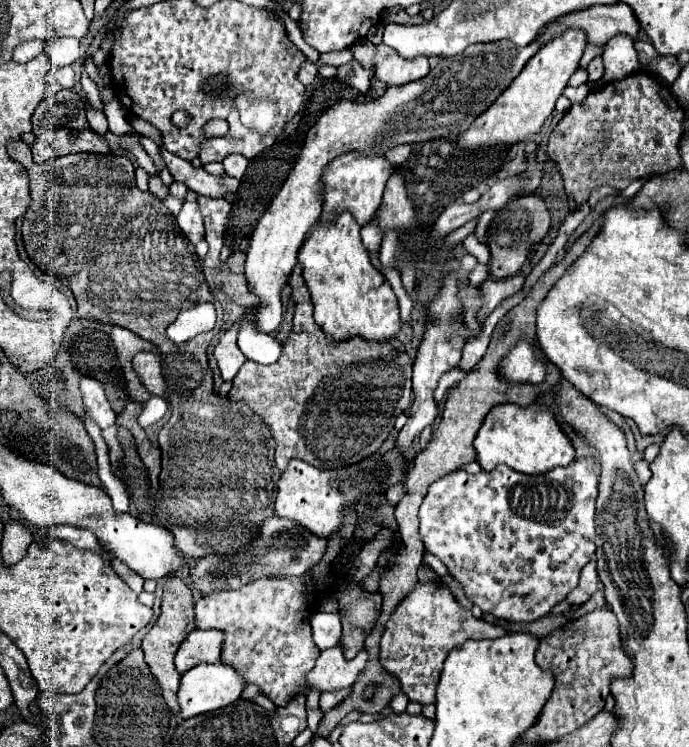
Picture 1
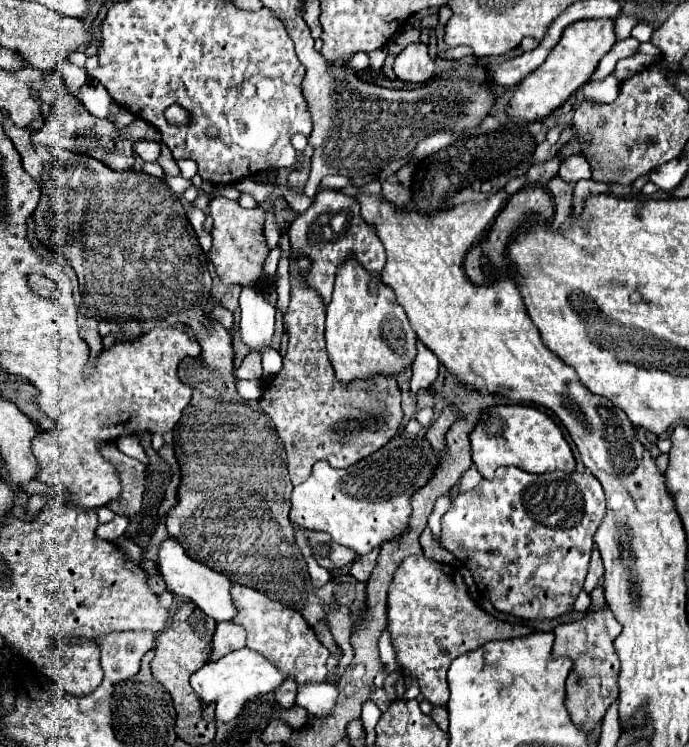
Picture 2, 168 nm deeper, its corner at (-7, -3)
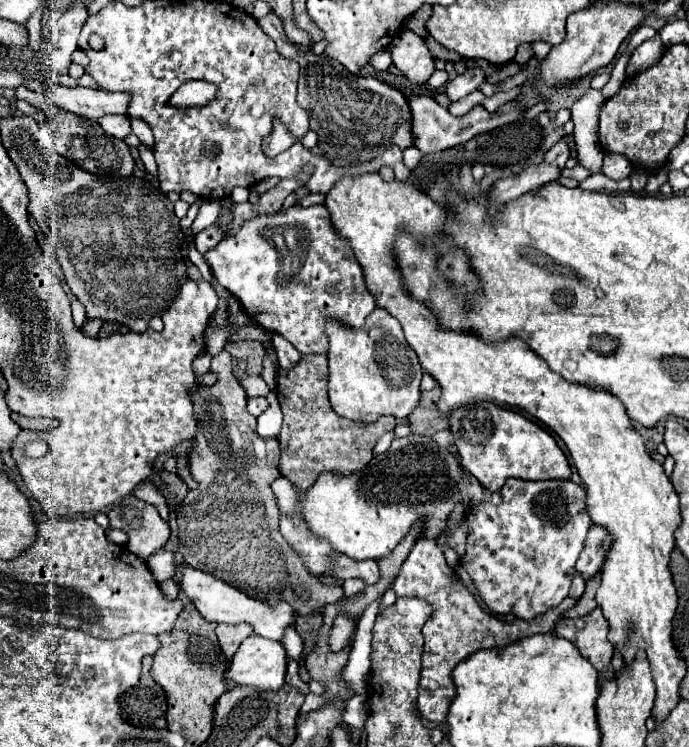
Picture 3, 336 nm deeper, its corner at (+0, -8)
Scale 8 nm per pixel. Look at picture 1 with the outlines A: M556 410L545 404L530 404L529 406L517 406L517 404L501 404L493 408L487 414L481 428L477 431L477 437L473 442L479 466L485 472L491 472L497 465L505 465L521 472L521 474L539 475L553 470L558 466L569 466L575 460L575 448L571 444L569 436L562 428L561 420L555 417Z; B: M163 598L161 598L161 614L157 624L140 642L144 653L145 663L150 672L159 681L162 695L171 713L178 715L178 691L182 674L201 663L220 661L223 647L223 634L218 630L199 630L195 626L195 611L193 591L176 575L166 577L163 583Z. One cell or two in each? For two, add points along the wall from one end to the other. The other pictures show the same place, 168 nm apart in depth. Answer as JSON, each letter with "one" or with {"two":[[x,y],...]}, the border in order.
{"A":"one","B":{"two":[[196,629],[193,629],[179,644],[173,659],[174,667],[181,675]]}}

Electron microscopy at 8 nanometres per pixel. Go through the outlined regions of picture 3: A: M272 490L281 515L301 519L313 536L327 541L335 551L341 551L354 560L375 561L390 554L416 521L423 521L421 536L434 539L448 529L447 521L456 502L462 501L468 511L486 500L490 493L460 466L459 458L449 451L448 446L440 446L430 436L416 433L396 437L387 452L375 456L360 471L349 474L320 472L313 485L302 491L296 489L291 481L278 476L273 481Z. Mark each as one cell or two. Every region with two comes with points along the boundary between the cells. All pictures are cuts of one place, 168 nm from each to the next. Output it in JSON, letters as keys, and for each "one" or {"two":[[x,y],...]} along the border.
{"A":"one"}

